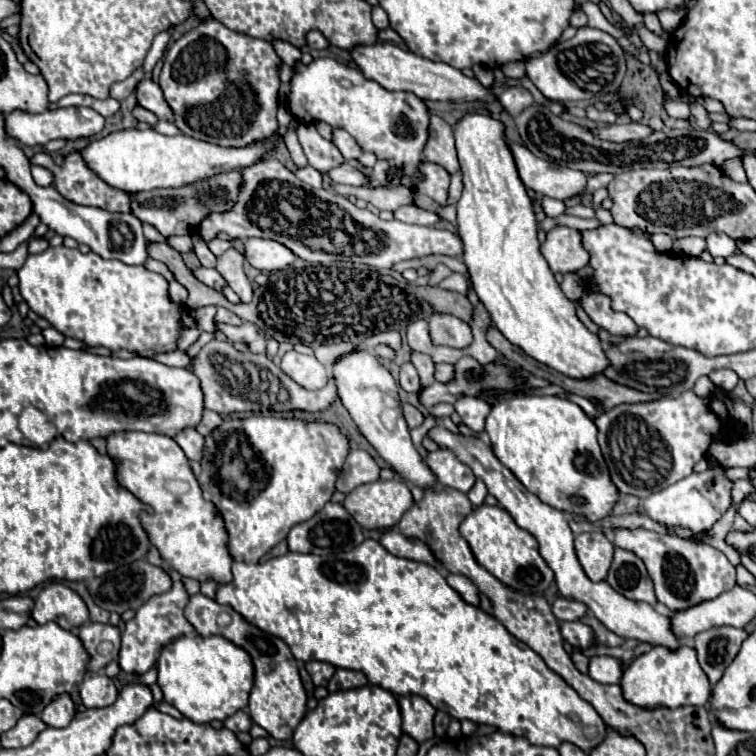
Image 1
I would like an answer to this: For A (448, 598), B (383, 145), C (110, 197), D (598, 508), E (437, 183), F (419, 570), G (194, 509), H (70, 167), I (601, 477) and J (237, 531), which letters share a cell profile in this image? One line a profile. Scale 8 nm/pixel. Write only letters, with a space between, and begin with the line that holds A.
A F
B
C H
D I
E
G
J

